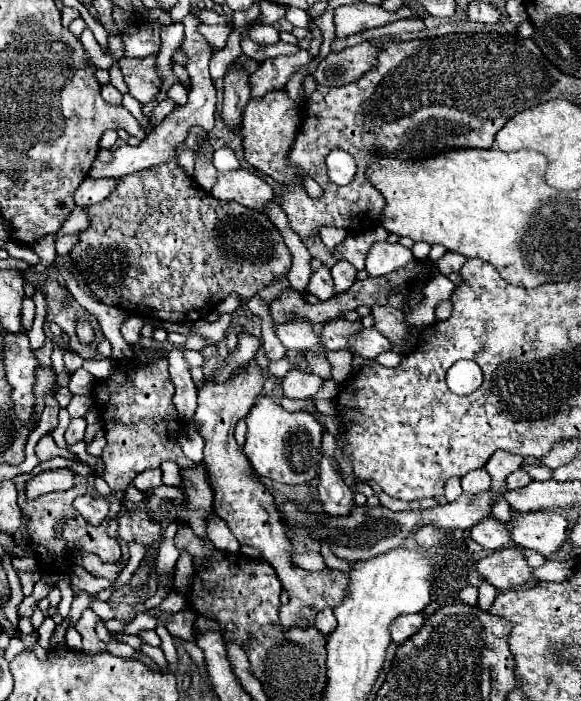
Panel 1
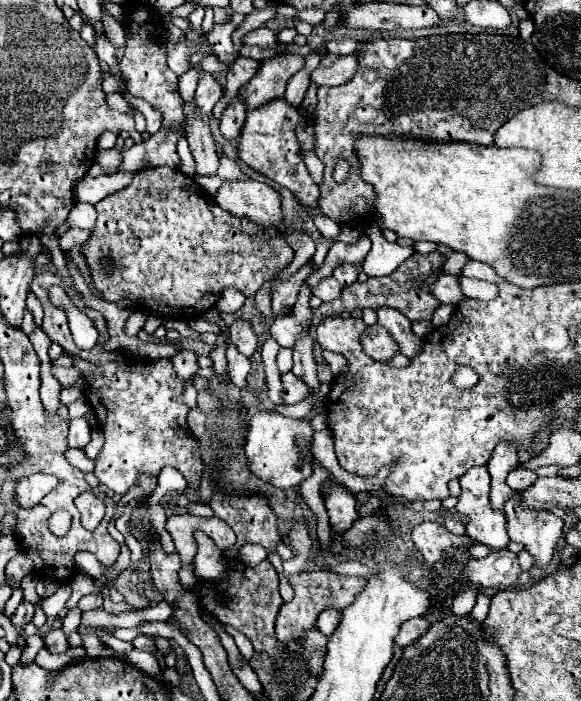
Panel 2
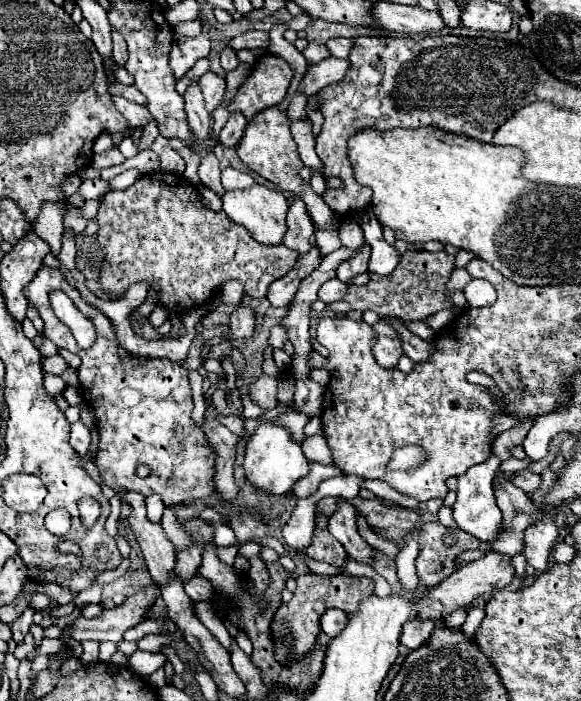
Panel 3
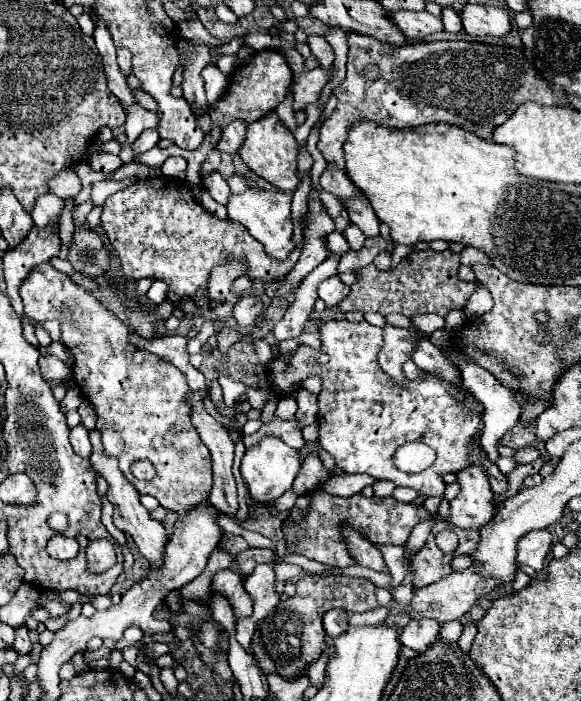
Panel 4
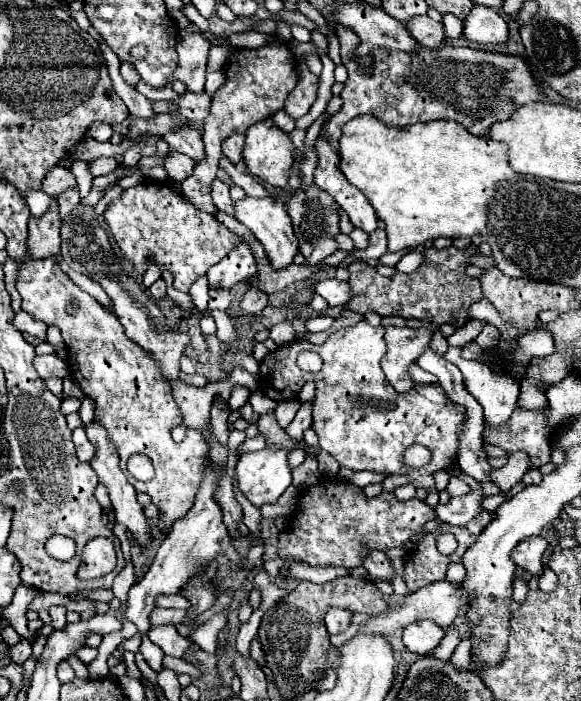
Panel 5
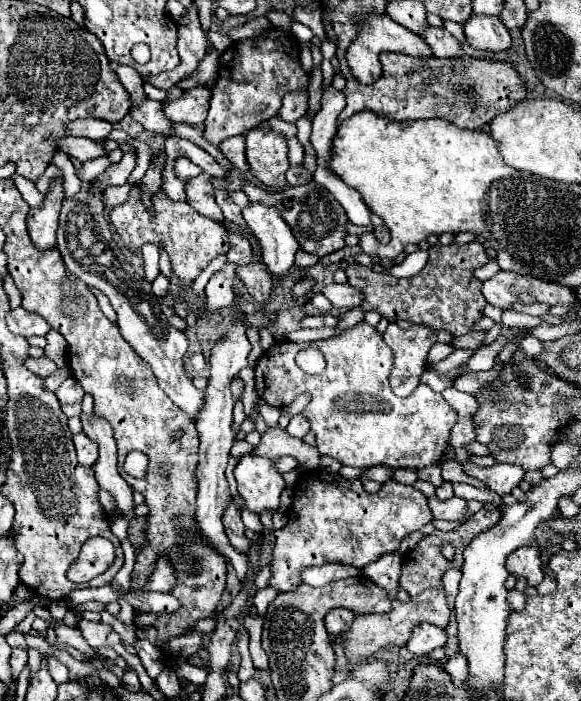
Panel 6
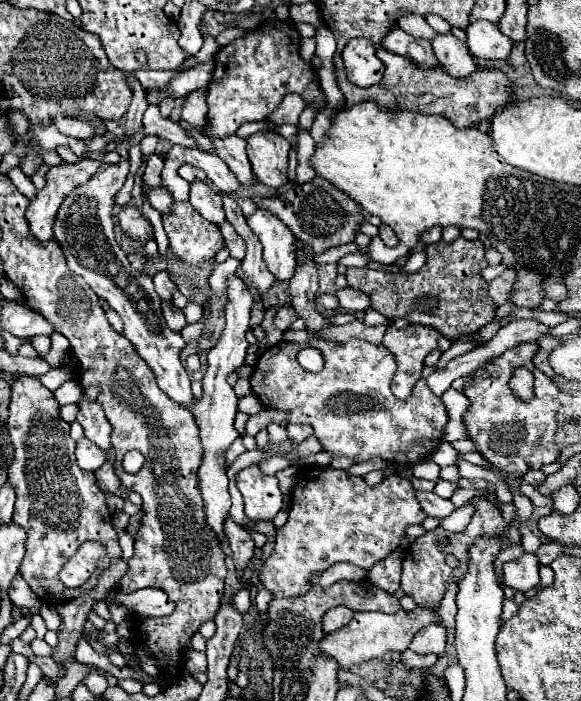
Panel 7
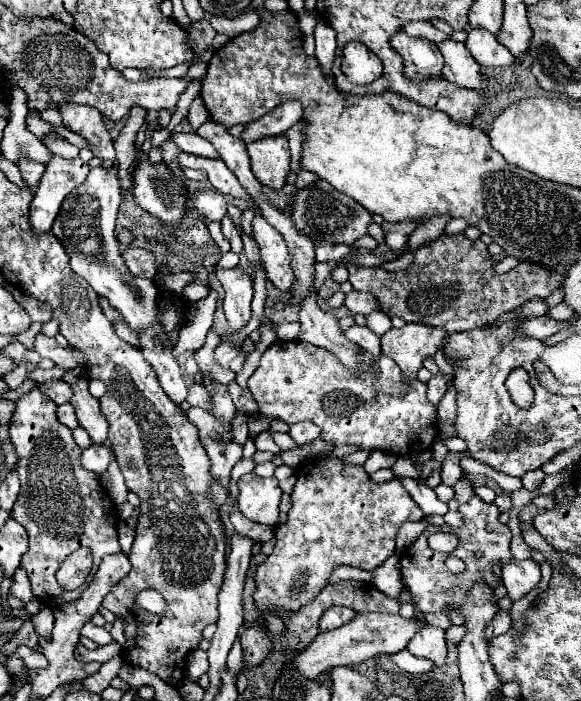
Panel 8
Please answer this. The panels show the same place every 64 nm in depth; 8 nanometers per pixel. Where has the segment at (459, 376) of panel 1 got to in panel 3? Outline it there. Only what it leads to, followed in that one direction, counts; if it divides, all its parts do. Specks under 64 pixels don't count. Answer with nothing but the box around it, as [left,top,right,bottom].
[465,372,501,399]

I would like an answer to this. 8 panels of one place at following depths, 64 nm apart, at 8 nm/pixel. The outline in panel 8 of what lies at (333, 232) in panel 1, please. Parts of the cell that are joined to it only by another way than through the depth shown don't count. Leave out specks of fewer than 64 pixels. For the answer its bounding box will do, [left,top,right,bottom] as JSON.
[248,136,290,188]

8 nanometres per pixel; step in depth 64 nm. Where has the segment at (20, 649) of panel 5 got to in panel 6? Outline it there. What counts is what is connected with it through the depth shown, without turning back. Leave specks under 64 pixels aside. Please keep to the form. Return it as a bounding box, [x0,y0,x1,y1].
[10,648,28,684]

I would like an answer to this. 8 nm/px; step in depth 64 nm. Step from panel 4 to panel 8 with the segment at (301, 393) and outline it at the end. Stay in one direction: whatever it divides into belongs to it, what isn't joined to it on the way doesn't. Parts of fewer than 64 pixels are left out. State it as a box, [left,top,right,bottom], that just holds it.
[290,422,320,446]

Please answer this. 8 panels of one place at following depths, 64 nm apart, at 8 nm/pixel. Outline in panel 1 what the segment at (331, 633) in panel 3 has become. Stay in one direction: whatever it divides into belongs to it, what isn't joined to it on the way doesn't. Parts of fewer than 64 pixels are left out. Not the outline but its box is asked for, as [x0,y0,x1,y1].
[316,608,336,636]

